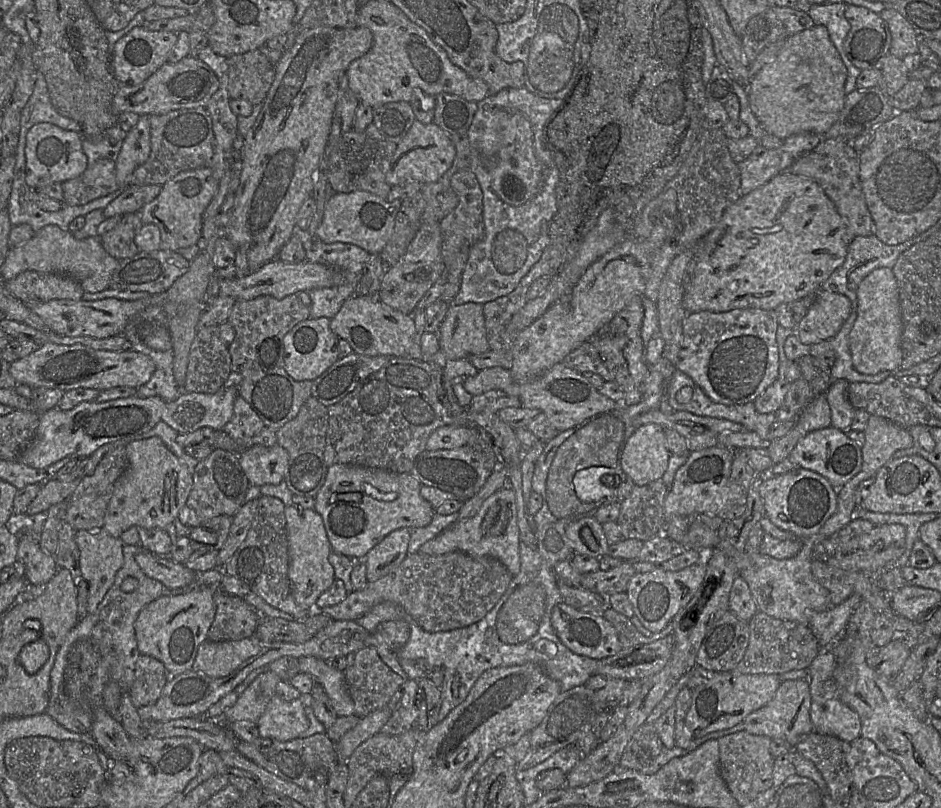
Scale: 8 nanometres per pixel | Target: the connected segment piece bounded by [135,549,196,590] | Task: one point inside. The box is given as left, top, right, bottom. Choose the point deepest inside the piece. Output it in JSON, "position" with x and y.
{"position":[174,576]}

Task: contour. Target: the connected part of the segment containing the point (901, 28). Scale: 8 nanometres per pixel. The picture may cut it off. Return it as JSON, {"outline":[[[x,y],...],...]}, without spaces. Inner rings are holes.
{"outline":[[[884,9],[880,16],[888,24],[891,33],[889,54],[903,59],[919,52],[917,34],[909,22],[896,10]]]}

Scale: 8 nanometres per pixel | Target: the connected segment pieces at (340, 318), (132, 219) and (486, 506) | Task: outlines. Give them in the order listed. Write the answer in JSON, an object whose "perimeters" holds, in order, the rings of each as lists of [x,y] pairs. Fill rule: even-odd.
{"perimeters":[[[[355,294],[348,298],[339,312],[330,319],[330,329],[339,338],[346,340],[354,353],[369,357],[389,356],[416,360],[428,360],[441,369],[440,352],[425,356],[414,342],[415,324],[411,315],[403,314],[377,299],[376,296]]],[[[138,212],[122,215],[120,222],[110,231],[99,237],[105,251],[117,260],[135,256],[139,249],[135,236],[143,223]]],[[[507,484],[482,504],[477,514],[471,518],[454,523],[435,538],[424,543],[418,552],[428,555],[441,555],[460,551],[472,557],[493,557],[503,563],[515,577],[520,572],[520,531],[517,523],[516,497]]]]}

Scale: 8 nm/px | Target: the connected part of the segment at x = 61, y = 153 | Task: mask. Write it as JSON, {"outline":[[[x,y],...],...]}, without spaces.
{"outline":[[[39,123],[32,126],[26,135],[25,144],[25,182],[28,187],[36,189],[53,183],[62,183],[80,176],[88,166],[88,159],[82,149],[82,134],[75,131],[64,130],[50,123]]]}

